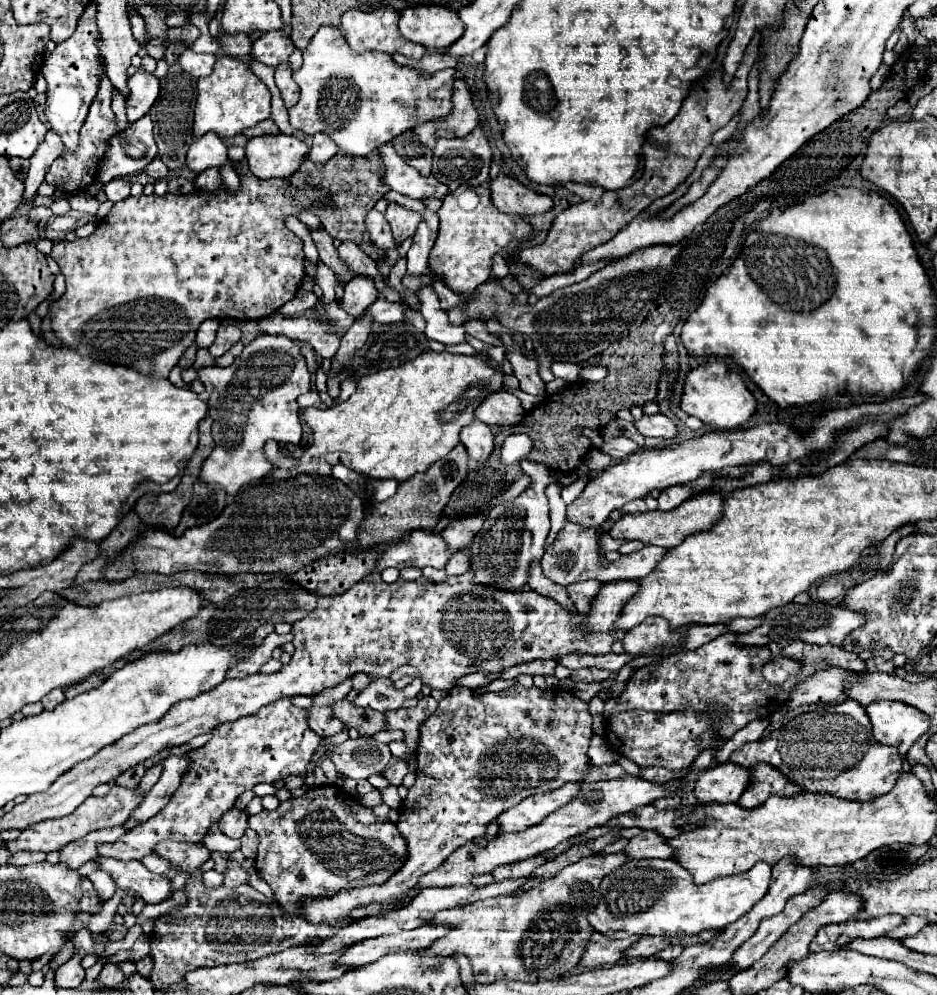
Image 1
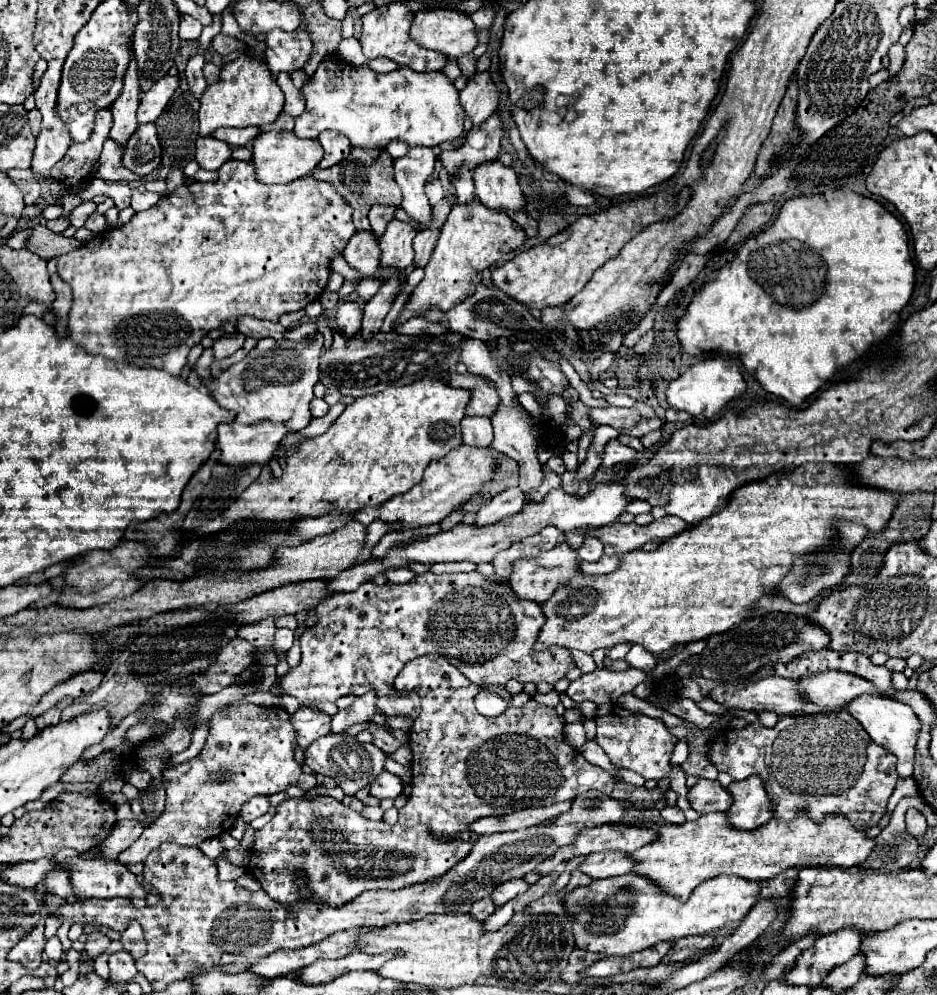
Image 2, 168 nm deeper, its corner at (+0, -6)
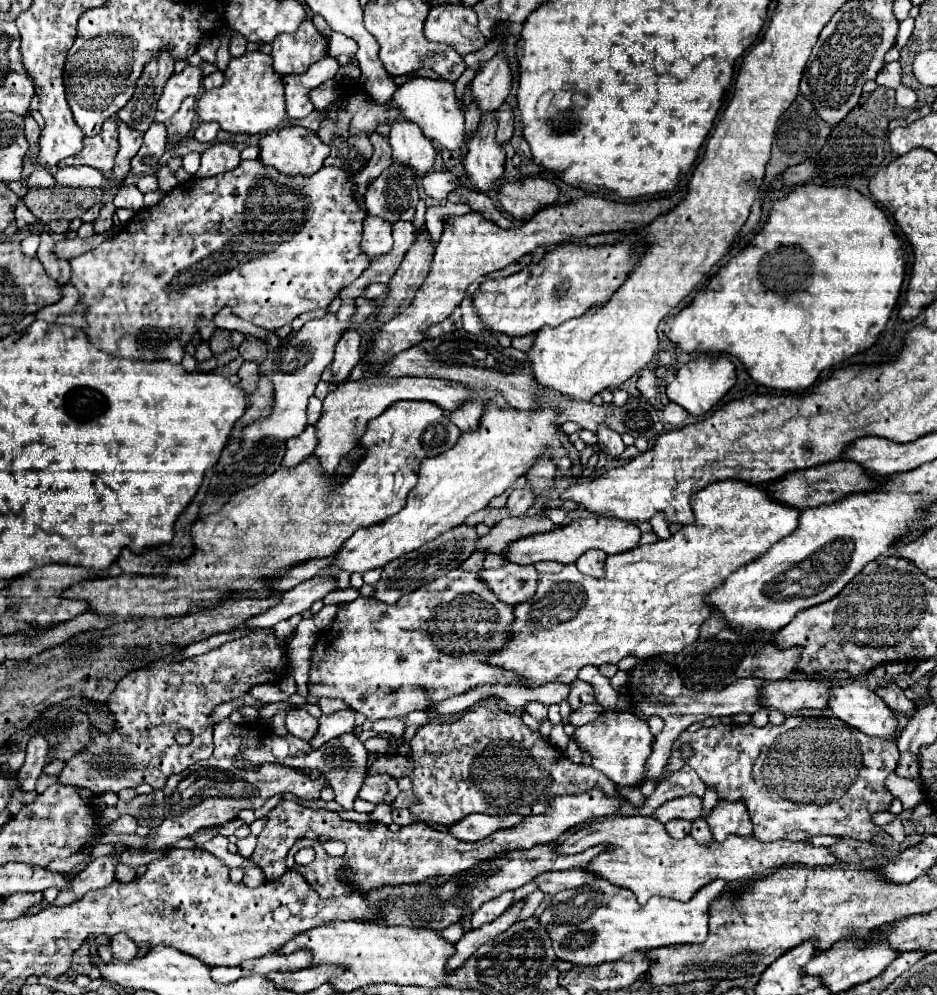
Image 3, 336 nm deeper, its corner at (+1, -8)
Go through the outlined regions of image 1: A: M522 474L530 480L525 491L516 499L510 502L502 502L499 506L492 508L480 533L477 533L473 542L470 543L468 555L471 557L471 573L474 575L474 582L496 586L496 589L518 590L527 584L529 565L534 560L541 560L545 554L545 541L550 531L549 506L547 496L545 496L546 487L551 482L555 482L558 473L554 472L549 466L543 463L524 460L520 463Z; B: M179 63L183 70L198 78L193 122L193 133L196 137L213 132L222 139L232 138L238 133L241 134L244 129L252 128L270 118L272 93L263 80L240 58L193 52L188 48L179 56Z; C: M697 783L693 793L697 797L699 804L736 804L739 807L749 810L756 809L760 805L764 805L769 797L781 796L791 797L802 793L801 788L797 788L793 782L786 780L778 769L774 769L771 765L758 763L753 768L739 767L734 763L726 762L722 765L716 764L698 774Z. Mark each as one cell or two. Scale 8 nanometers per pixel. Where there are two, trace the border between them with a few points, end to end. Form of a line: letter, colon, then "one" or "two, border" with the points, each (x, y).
A: one
B: two, border (219, 55), (211, 72), (206, 76), (198, 78)
C: two, border (749, 769), (749, 780), (736, 804)

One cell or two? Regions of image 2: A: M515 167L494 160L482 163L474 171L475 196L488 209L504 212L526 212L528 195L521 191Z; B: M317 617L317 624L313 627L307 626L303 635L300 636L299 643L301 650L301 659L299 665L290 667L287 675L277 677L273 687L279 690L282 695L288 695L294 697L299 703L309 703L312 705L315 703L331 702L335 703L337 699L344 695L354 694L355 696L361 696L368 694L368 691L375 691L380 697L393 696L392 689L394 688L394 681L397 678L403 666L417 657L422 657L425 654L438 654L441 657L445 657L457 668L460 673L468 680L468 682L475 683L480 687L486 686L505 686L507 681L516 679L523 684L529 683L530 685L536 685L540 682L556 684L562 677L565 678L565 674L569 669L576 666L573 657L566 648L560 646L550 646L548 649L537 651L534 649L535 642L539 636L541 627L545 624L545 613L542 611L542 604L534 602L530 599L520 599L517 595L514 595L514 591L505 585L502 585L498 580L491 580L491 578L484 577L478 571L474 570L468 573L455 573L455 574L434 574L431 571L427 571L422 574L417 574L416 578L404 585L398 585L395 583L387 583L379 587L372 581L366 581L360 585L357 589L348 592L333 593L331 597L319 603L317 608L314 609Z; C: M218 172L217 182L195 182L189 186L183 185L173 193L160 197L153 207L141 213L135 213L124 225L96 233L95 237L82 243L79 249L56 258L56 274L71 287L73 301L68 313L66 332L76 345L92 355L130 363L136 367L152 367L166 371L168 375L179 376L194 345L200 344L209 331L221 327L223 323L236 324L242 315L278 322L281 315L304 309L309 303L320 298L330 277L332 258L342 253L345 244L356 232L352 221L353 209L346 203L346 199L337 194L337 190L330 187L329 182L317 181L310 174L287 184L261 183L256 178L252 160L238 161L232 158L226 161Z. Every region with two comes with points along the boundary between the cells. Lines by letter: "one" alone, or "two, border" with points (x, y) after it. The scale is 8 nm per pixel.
A: one
B: one
C: one

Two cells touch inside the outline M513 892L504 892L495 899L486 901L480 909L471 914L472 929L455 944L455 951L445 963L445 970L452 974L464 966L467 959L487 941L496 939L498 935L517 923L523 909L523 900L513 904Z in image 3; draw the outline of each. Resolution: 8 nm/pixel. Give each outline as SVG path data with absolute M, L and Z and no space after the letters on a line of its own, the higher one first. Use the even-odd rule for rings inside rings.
M504 892L495 899L486 901L486 903L480 906L480 909L474 911L471 914L472 929L478 929L484 924L488 924L491 921L502 916L513 904L513 892Z
M523 900L512 904L495 921L484 924L478 929L470 929L470 931L464 933L464 936L456 942L452 956L445 963L446 972L449 974L454 973L459 967L465 965L466 960L472 957L472 954L476 953L480 946L485 945L487 941L496 939L505 929L510 928L513 923L517 923L521 909L523 909Z

